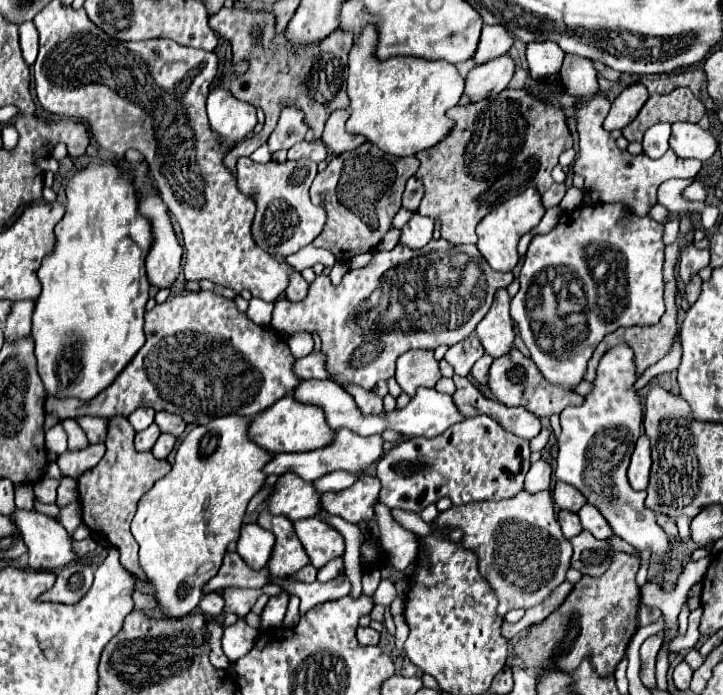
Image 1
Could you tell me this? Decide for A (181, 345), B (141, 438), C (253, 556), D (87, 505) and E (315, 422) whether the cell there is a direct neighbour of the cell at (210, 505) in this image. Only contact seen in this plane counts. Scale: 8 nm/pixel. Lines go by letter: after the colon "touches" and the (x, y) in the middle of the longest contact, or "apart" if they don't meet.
A: touches (224, 415)
B: apart
C: touches (238, 532)
D: touches (133, 518)
E: touches (253, 441)

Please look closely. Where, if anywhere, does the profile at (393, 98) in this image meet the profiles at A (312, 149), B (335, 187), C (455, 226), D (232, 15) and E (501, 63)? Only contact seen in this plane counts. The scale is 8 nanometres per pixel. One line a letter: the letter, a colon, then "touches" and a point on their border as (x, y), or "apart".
A: apart
B: touches (388, 153)
C: touches (446, 135)
D: touches (346, 73)
E: touches (463, 85)

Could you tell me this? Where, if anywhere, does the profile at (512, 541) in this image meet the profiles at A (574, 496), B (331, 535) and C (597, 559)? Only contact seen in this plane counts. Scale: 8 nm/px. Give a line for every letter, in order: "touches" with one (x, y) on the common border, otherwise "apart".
A: touches (553, 500)
B: apart
C: touches (572, 551)

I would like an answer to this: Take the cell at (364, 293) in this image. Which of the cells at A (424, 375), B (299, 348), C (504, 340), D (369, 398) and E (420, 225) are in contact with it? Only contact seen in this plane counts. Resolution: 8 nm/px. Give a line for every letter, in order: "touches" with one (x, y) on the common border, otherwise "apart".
A: touches (407, 351)
B: touches (301, 332)
C: touches (489, 308)
D: touches (360, 386)
E: touches (415, 248)

